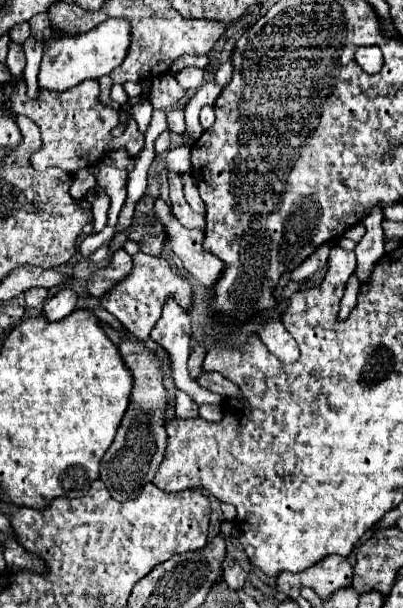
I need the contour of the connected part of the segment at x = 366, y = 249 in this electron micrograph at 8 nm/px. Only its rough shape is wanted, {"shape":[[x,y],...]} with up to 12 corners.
{"shape":[[383,207],[363,219],[355,275],[367,283],[383,257]]}

